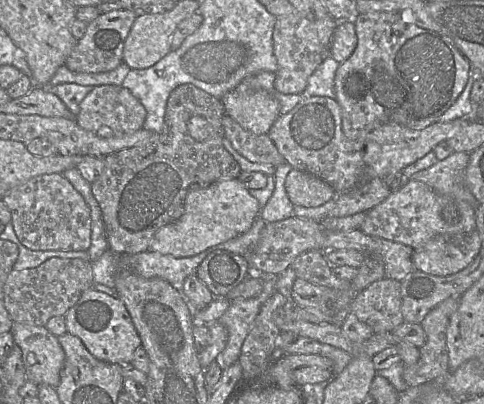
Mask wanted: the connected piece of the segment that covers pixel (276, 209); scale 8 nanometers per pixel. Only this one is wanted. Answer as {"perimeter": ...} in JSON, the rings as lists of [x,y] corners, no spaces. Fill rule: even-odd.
{"perimeter":[[[287,160],[275,167],[275,188],[270,199],[260,212],[260,216],[266,223],[293,216],[294,205],[285,190],[285,180],[292,168],[292,165]]]}

